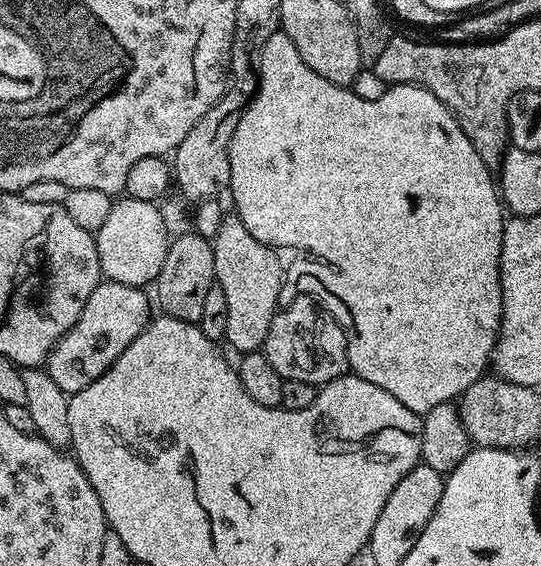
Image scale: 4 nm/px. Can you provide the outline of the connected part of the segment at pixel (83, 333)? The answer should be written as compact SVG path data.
M102 281L98 284L94 293L90 293L90 301L86 301L78 321L74 321L72 328L56 342L55 349L48 355L46 370L50 377L54 377L54 385L58 385L58 389L62 389L67 396L86 389L86 385L102 377L102 373L106 373L106 369L110 369L110 365L114 365L114 361L118 361L118 357L126 353L130 341L134 341L138 333L147 329L153 318L154 312L148 304L147 294L149 295L147 290L121 283Z

